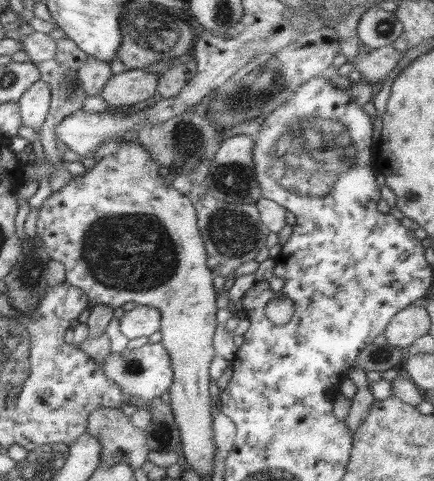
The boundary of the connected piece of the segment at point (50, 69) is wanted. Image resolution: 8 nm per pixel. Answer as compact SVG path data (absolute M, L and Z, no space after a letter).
M57 38L55 41L57 44L55 57L44 62L36 63L40 71L41 80L46 81L50 85L50 108L40 129L40 140L46 159L53 165L53 167L48 169L50 186L53 192L56 192L61 186L70 182L70 178L73 177L73 175L67 172L68 169L66 166L59 165L61 153L59 153L56 147L54 127L67 114L81 110L83 100L86 98L87 94L77 84L78 71L81 64L88 58L88 55L82 49L79 49L79 46L69 38Z

